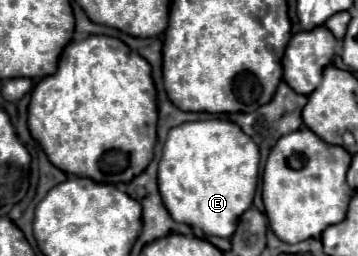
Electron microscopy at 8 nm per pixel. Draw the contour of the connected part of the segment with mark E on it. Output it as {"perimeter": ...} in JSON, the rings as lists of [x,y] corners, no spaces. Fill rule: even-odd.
{"perimeter":[[[208,119],[170,129],[158,165],[158,187],[178,223],[196,225],[206,235],[230,239],[240,215],[252,205],[258,185],[258,147],[230,120]]]}

